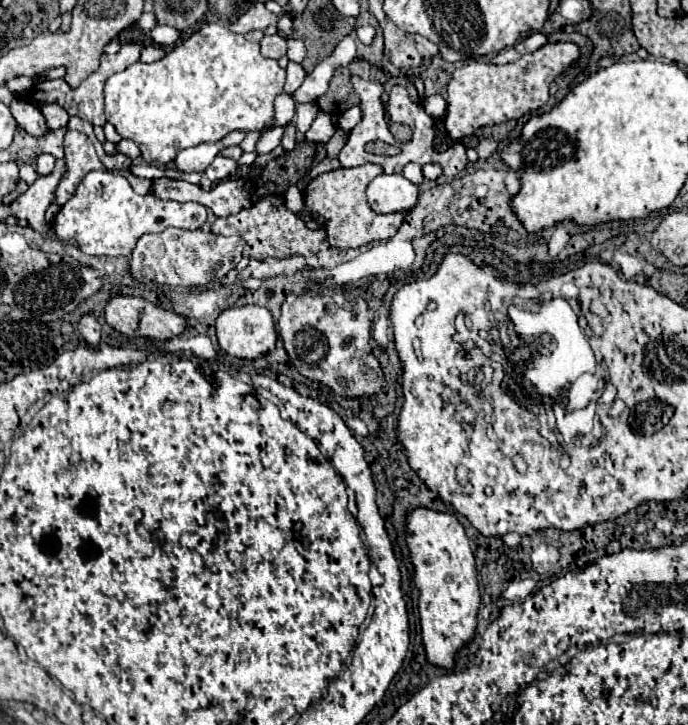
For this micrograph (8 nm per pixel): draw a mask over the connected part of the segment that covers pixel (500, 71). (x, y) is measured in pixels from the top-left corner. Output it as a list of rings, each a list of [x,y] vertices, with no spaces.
[[[547,43],[541,49],[523,55],[507,65],[491,65],[479,61],[467,61],[455,67],[447,85],[447,115],[445,129],[449,137],[461,139],[473,135],[483,125],[507,123],[521,119],[523,115],[541,109],[549,101],[549,85],[579,59],[579,47],[575,43]]]

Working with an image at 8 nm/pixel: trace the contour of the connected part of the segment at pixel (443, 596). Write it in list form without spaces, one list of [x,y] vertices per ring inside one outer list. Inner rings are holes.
[[[415,509],[407,515],[407,545],[415,565],[415,585],[419,589],[419,617],[427,661],[439,667],[453,667],[455,653],[471,641],[481,605],[475,557],[463,525],[455,515]]]

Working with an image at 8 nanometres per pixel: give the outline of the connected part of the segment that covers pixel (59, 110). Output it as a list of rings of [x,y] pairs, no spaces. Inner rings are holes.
[[[43,103],[39,109],[41,109],[41,113],[43,113],[43,117],[45,117],[49,129],[61,129],[61,127],[65,127],[67,121],[69,121],[67,111],[65,111],[63,107],[59,107],[59,105]]]

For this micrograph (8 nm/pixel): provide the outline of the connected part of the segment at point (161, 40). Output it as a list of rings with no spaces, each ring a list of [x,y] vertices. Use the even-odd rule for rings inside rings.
[[[155,25],[151,29],[151,39],[157,45],[173,45],[179,39],[179,31],[175,27],[169,27],[169,25]]]

